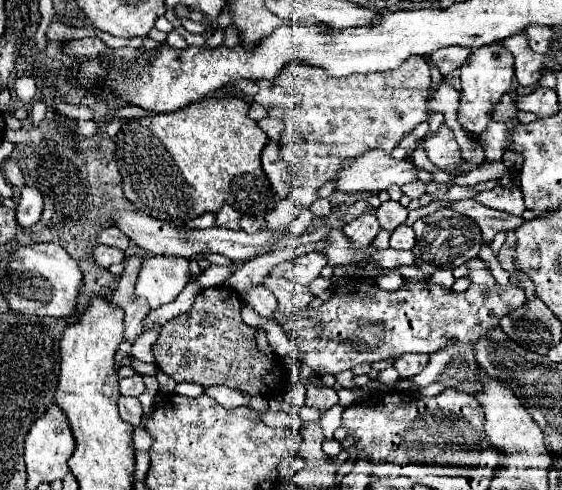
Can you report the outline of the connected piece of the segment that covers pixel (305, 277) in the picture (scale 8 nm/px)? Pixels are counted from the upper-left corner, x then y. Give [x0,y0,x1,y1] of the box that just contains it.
[270,251,328,285]

